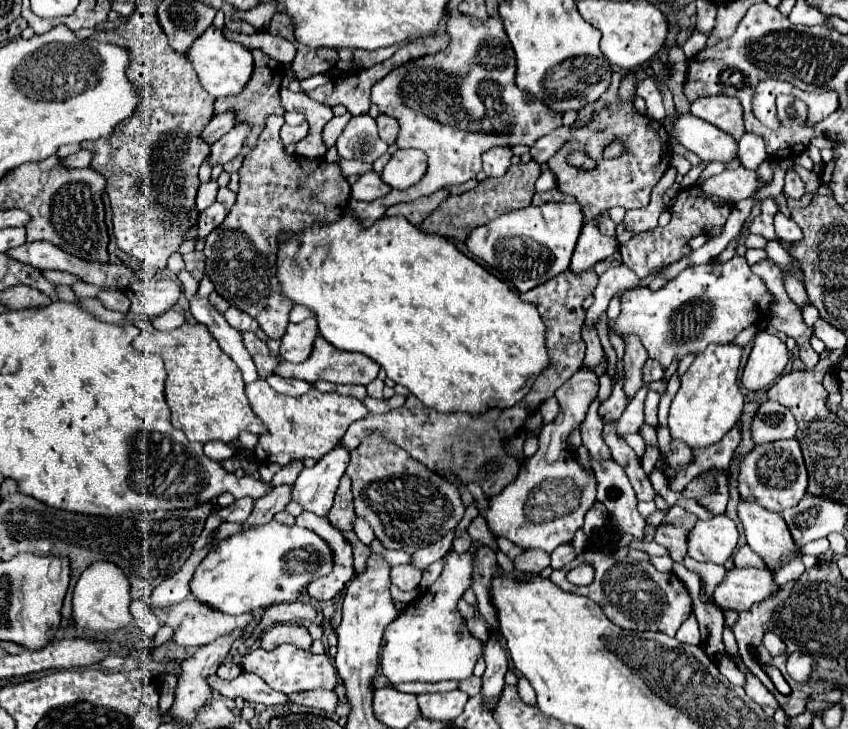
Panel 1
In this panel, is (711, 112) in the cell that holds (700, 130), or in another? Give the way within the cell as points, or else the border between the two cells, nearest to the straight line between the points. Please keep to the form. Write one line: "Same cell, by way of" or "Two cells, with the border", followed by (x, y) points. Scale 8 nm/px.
Two cells, with the border (690, 112), (695, 117), (700, 117), (707, 121), (707, 123), (712, 123), (721, 131), (725, 131), (725, 133), (732, 135), (738, 140)

